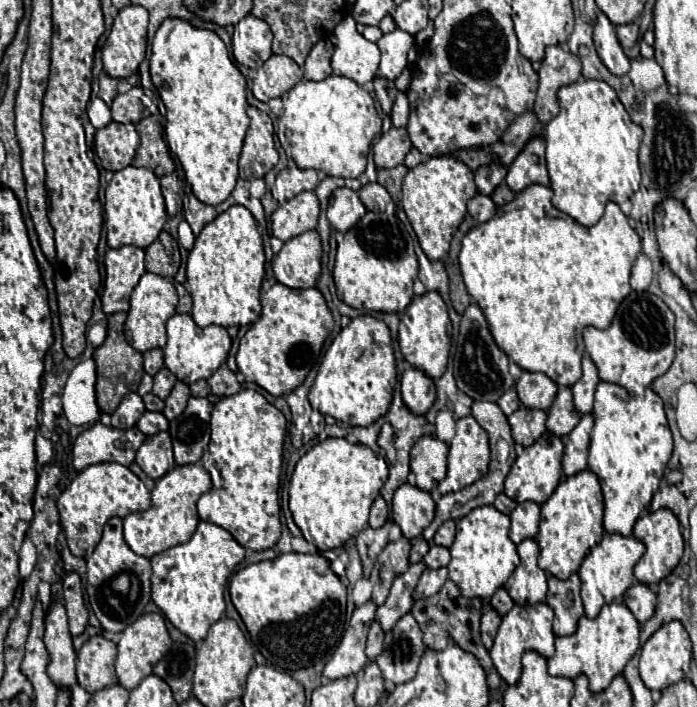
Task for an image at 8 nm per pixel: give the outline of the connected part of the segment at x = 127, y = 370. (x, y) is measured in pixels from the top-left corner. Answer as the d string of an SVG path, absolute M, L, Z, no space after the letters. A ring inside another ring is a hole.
M112 313L108 317L108 335L106 341L96 347L92 359L96 361L96 401L102 413L112 413L116 411L118 403L122 401L124 395L132 393L138 389L140 379L144 377L144 367L142 367L142 353L136 351L134 347L128 345L126 337L124 337L124 321L126 321L126 313Z

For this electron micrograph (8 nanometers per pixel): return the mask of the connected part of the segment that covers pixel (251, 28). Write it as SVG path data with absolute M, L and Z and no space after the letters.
M246 15L240 23L234 25L232 53L240 65L258 69L272 55L270 27L262 19Z

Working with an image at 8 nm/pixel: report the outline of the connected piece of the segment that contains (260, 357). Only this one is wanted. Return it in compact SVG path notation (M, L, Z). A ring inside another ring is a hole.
M274 283L266 293L262 293L260 319L252 323L240 339L236 355L238 371L244 375L246 383L256 383L274 397L286 395L306 379L310 367L314 365L314 357L320 355L332 327L334 319L324 295L316 287L290 289L282 283Z

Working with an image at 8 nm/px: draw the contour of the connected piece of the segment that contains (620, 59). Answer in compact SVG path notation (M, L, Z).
M604 13L598 15L596 27L594 27L594 43L596 43L596 51L602 63L608 67L608 71L612 71L612 75L622 77L628 73L630 59L618 43L616 27L610 23L610 19Z

